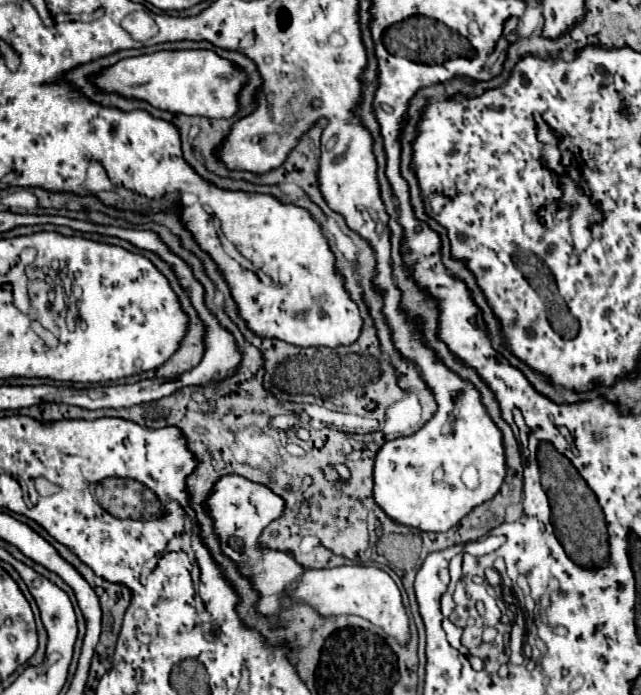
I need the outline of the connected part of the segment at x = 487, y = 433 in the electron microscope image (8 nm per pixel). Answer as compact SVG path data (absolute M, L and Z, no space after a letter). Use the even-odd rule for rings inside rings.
M417 347L417 361L419 361L421 377L427 381L429 389L435 393L439 409L433 415L433 419L427 421L417 433L387 441L379 449L375 457L375 501L397 523L411 525L421 531L449 531L471 509L475 509L477 505L497 495L507 475L505 449L503 449L501 429L493 423L491 415L481 403L481 393L473 383L461 379L455 371L451 371L431 348ZM469 465L479 467L479 487L475 489L469 489L461 479L465 467Z

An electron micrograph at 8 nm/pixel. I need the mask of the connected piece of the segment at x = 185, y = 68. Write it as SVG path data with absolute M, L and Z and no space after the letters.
M211 49L157 51L141 57L121 59L117 65L101 71L95 85L103 91L115 91L151 103L171 113L201 115L209 119L231 119L239 111L239 91L247 85L245 71L233 67L229 59L219 57Z

